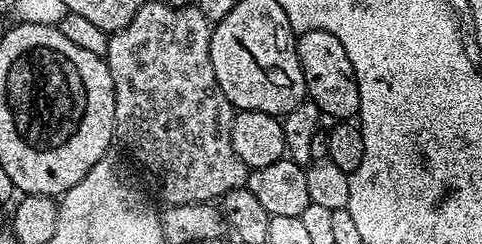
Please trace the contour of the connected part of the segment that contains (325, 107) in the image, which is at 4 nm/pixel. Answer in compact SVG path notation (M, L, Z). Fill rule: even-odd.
M304 31L298 36L295 52L305 77L307 99L317 105L317 109L331 121L351 121L358 116L361 93L357 89L357 77L349 56L341 46L341 41L333 33L324 31Z

